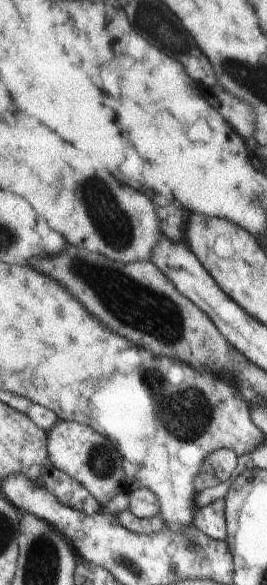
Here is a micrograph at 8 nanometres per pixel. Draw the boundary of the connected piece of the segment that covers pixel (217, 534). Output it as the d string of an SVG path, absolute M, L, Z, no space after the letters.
M226 499L215 501L205 508L199 508L194 524L209 536L227 541L230 535L227 509Z

